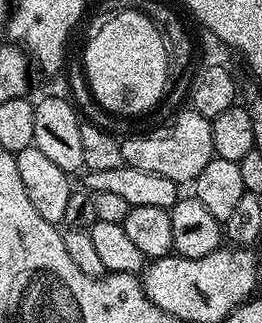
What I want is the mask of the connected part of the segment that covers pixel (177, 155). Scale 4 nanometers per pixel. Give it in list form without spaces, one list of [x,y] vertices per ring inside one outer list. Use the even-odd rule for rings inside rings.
[[[191,109],[178,112],[165,127],[160,127],[157,131],[148,131],[145,135],[131,135],[120,139],[125,164],[134,169],[170,177],[170,181],[177,185],[191,184],[195,181],[198,173],[202,173],[206,165],[210,165],[216,154],[212,120]]]

